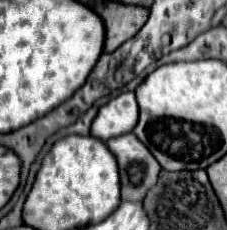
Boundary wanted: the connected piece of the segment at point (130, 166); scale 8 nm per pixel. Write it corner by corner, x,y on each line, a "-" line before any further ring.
133,133
109,139
105,145
119,165
121,201
143,201
145,193
157,183
161,171
157,159

